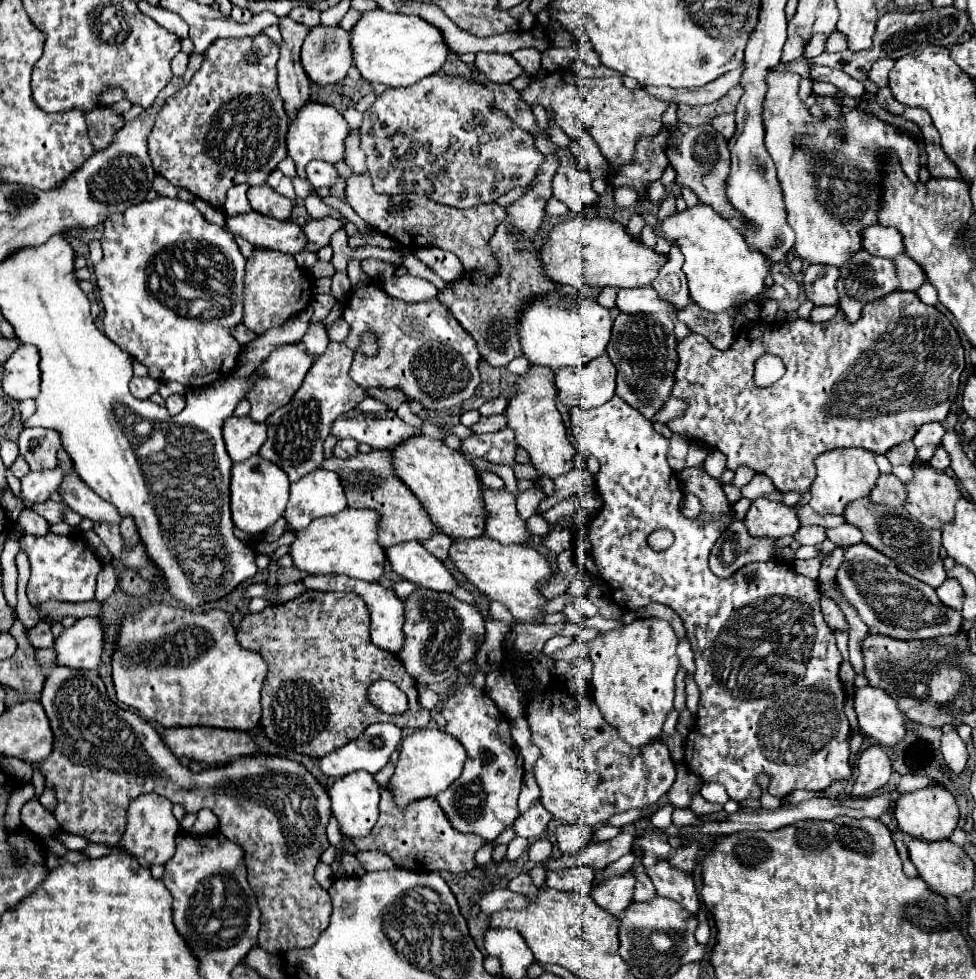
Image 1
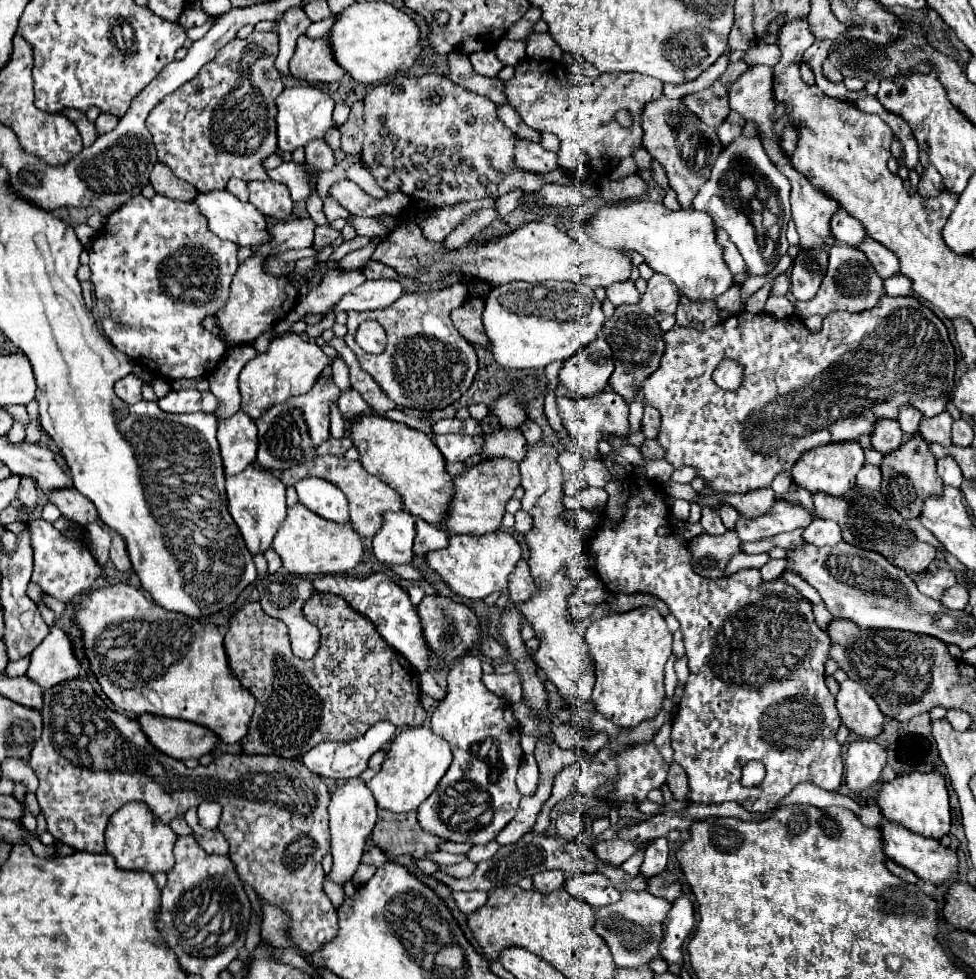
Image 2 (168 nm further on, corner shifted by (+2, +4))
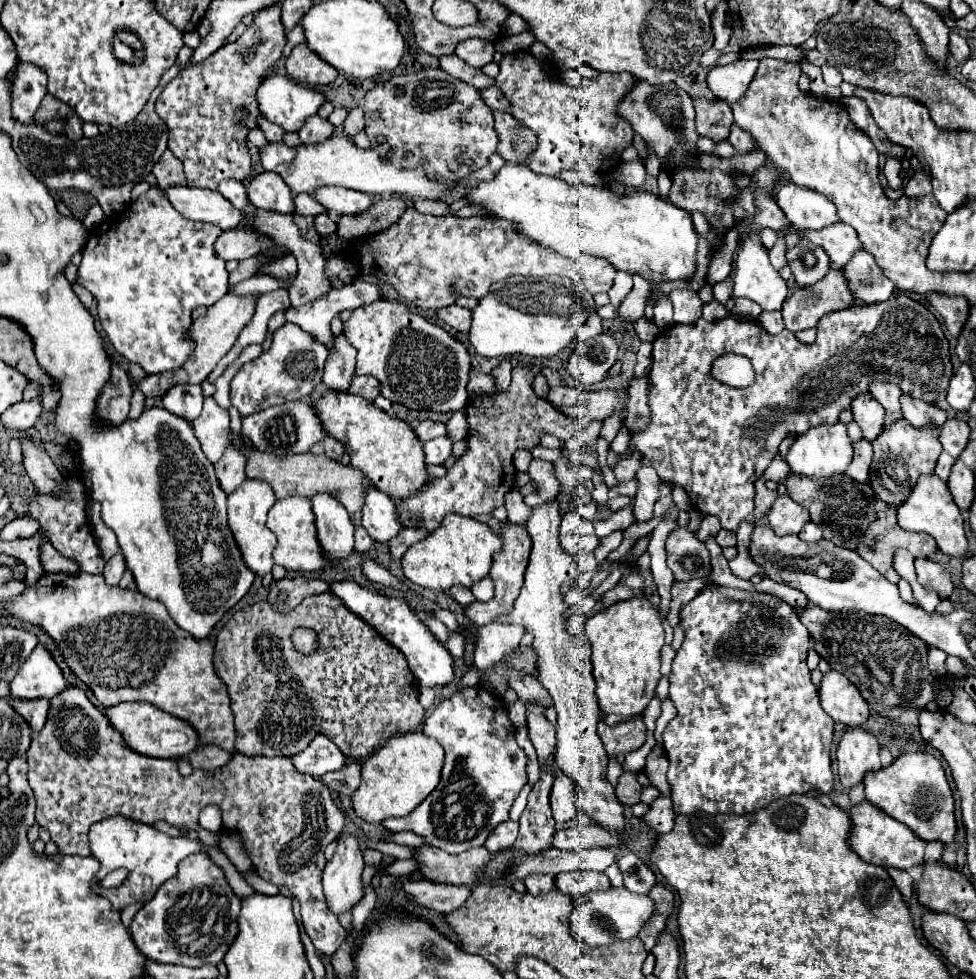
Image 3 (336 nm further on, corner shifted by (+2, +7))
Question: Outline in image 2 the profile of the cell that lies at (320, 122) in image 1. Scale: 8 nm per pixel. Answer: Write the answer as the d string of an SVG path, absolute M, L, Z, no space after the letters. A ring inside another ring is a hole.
M314 86L284 88L284 92L278 96L276 104L278 104L278 116L276 116L278 148L282 152L294 152L296 148L304 148L306 142L310 142L314 138L324 138L326 132L336 128L336 122L332 118L334 100L326 92L322 92Z

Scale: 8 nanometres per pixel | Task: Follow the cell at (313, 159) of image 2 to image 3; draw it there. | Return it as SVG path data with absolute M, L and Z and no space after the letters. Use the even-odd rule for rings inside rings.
M312 115L310 119L306 119L302 131L298 131L302 143L322 143L322 139L326 141L332 133L334 125L328 119L322 119L320 115Z

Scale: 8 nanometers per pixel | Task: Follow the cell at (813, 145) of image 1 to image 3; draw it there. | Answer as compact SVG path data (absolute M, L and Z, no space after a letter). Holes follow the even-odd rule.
M736 59L730 65L712 67L706 75L706 83L718 99L726 103L734 103L746 93L750 81L754 79L756 69L758 69L758 61Z

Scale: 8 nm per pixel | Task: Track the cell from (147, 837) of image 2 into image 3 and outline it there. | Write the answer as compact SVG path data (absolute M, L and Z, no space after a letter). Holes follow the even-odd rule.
M110 817L110 819L102 819L98 823L94 823L94 827L90 827L90 849L92 849L92 857L100 861L100 871L98 877L94 877L92 883L92 891L106 897L112 903L114 911L122 911L132 903L146 903L152 899L152 895L156 893L156 889L168 881L170 877L176 875L178 871L178 861L182 861L184 857L196 853L196 851L204 851L212 857L212 861L224 869L224 875L232 887L232 891L238 897L246 897L250 893L254 893L254 889L242 879L242 875L238 873L238 869L230 863L230 859L216 847L208 847L204 843L200 843L200 839L186 839L186 837L168 837L164 833L160 833L158 829L154 829L152 825L144 825L144 823L130 823L130 819L122 819L122 817ZM124 867L128 869L128 877L120 887L120 893L108 893L108 889L100 887L100 881L114 869Z

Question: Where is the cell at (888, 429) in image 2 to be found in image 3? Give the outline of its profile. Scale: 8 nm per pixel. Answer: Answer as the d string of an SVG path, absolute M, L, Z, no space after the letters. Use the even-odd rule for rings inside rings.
M858 395L858 399L852 399L850 411L854 421L862 429L862 437L866 441L876 439L884 429L884 407L872 397L872 395Z

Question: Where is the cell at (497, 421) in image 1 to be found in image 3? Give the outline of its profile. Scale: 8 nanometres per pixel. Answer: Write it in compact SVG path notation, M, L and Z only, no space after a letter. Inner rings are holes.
M422 421L418 425L412 427L412 431L416 433L416 437L426 443L430 439L436 439L436 437L444 437L446 435L446 425L444 423L436 423L436 421Z

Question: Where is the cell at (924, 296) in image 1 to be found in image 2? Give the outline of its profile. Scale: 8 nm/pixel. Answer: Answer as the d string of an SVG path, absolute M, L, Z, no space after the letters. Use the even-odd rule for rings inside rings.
M902 274L892 276L892 278L884 280L884 290L888 296L908 296L908 294L912 294L910 278L906 278Z

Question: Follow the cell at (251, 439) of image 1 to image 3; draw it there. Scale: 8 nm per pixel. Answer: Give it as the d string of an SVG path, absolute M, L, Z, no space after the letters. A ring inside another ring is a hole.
M228 447L224 451L224 455L222 455L222 459L214 465L216 467L218 483L220 483L220 487L222 487L222 491L226 495L236 491L242 485L242 481L246 479L244 465L246 465L246 459L238 451L238 447Z

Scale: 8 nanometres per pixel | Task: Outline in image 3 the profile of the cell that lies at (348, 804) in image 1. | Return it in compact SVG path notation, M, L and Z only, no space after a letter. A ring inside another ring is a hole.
M344 833L338 839L338 849L334 859L326 863L324 869L324 895L326 905L334 915L342 915L354 909L354 905L362 899L362 851L354 835Z

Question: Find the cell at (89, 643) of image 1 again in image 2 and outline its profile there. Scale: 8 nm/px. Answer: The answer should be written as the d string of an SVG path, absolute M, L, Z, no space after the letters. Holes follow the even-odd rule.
M50 628L50 634L44 638L44 642L32 652L26 674L44 690L80 674L80 662L74 654L70 636L62 628Z

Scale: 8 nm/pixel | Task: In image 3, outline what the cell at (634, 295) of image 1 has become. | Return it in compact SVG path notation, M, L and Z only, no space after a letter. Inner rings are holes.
M624 271L616 273L614 285L612 285L612 289L608 291L610 303L612 303L614 307L618 307L618 305L622 303L622 299L630 293L630 289L632 289L632 277L630 277L630 273L624 273Z

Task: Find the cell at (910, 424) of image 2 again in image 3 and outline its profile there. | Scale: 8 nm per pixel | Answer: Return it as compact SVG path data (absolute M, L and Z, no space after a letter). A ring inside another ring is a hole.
M872 383L870 385L870 395L874 395L886 411L890 411L890 413L898 413L900 411L898 399L900 399L902 391L896 385L890 385L890 383Z

